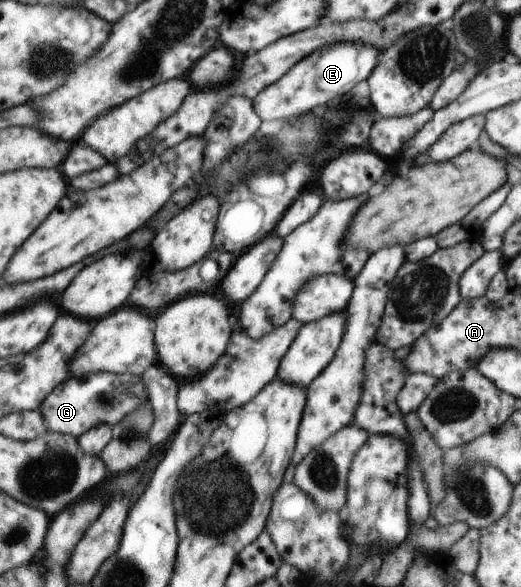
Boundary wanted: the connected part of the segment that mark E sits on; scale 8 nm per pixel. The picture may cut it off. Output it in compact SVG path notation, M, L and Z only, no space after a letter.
M337 42L323 45L311 55L289 67L283 76L275 83L265 87L257 96L253 97L252 104L261 120L290 120L293 116L311 111L315 106L329 104L329 102L342 102L341 96L345 96L355 84L365 80L372 74L377 53L375 48L359 45L355 42Z

